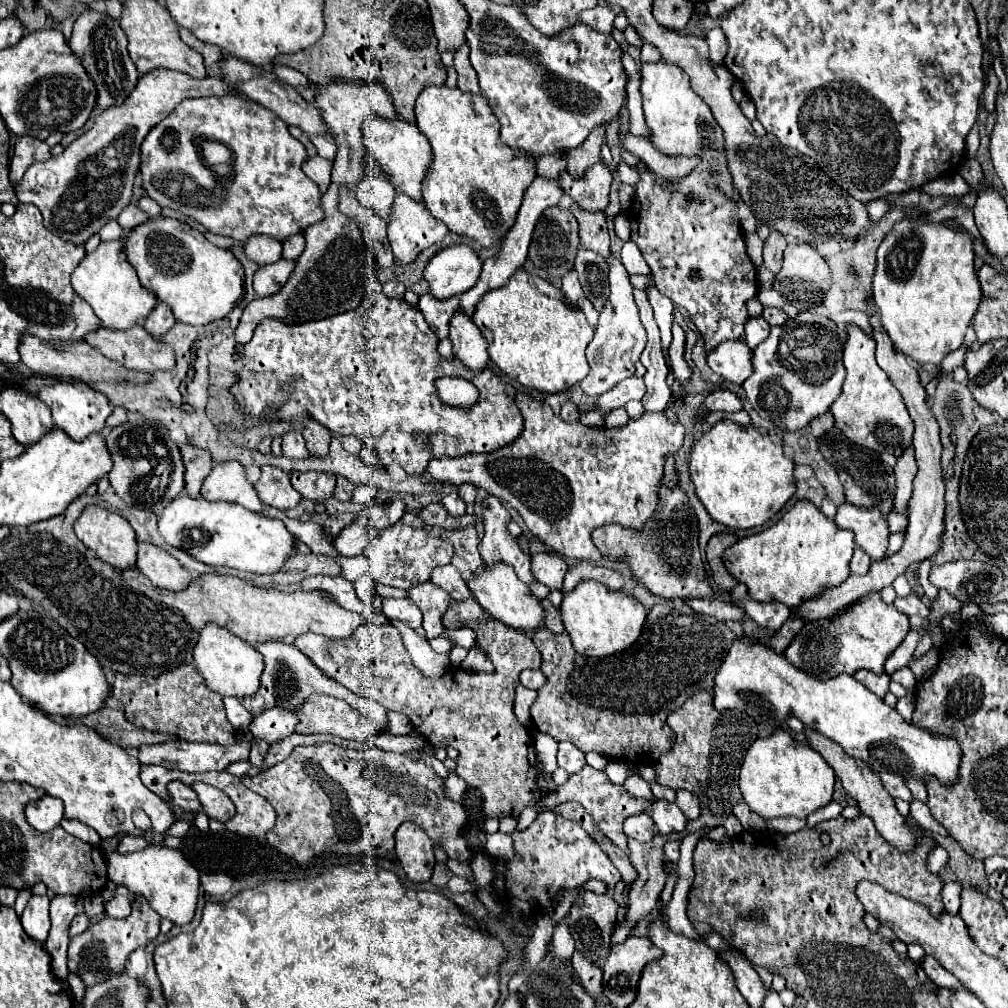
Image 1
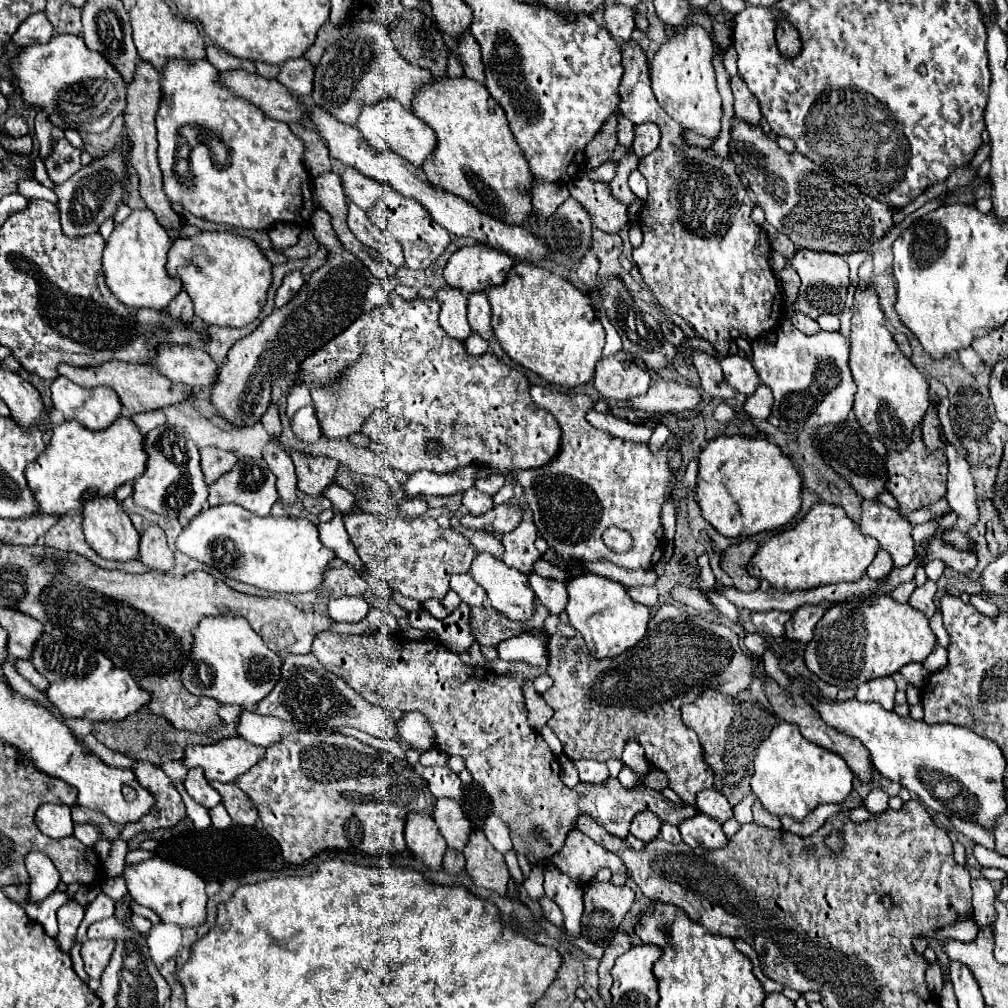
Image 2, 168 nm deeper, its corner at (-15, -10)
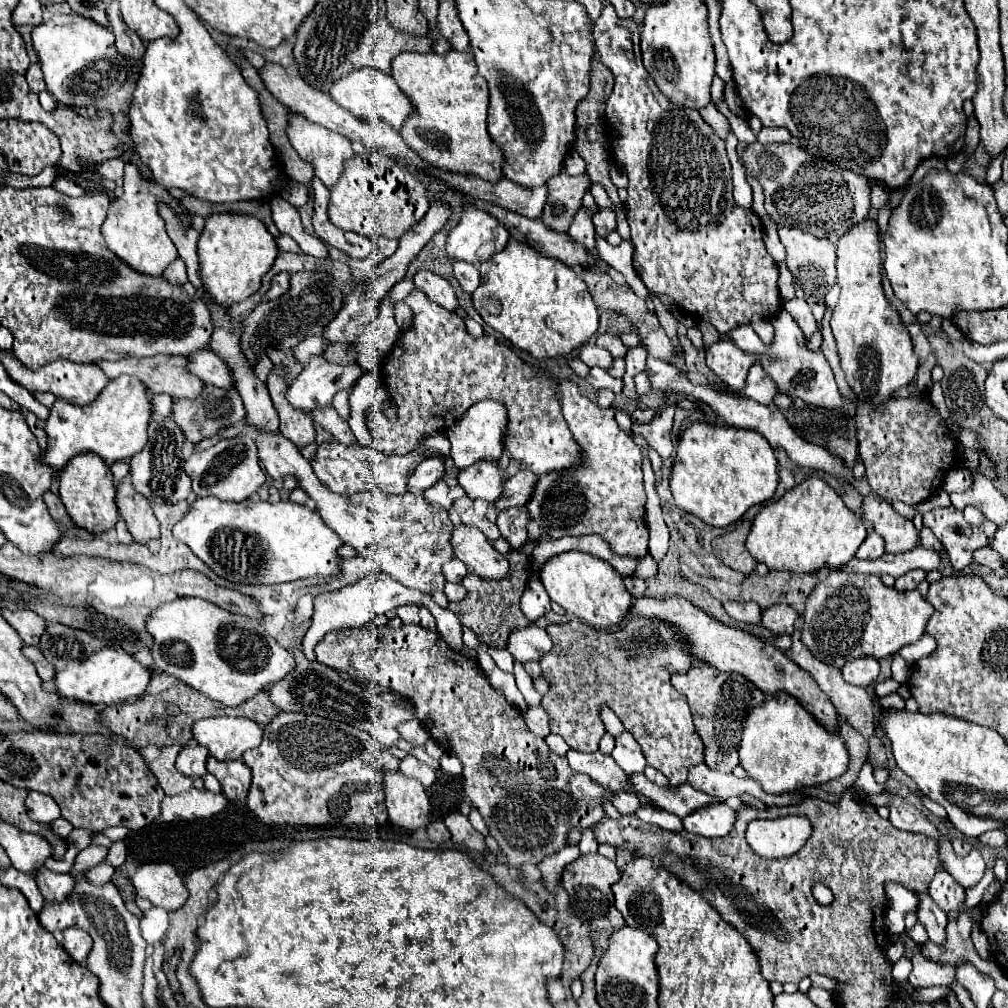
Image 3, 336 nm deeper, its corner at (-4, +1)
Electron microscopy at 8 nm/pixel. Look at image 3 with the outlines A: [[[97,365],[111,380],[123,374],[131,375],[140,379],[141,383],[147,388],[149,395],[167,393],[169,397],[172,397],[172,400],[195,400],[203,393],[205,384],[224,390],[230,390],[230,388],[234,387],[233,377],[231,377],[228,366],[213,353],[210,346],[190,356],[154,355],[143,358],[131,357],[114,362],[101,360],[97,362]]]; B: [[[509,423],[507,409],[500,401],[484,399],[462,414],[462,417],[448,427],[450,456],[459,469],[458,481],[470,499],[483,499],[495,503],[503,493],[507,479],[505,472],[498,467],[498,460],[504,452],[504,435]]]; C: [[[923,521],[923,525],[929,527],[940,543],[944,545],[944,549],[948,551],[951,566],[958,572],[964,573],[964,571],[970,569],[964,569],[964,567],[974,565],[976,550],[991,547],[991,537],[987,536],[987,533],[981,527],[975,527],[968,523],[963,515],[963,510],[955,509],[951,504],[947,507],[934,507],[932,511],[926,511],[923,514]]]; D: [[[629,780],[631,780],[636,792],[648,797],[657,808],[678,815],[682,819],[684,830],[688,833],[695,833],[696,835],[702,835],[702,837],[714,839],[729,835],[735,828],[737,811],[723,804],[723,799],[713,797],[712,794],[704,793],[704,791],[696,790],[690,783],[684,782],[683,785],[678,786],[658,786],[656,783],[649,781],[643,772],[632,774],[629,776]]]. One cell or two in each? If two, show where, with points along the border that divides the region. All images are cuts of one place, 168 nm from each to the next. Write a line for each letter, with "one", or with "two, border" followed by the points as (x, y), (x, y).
A: two, border (189, 356), (188, 368), (205, 383)
B: two, border (497, 460), (491, 457), (483, 457), (459, 470)
C: one
D: two, border (722, 804), (708, 804), (705, 807), (690, 812), (682, 819)

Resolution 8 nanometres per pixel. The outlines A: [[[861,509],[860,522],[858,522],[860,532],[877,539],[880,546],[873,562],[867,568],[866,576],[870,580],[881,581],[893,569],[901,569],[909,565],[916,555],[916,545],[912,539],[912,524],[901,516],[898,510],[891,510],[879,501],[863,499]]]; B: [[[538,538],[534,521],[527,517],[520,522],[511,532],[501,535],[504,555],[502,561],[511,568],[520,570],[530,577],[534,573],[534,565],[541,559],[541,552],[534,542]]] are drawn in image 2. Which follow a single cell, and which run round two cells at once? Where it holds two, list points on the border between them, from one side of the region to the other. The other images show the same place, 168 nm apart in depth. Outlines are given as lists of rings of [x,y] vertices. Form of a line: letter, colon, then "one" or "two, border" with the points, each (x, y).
A: two, border (880, 549), (883, 549), (890, 556), (894, 568)
B: one

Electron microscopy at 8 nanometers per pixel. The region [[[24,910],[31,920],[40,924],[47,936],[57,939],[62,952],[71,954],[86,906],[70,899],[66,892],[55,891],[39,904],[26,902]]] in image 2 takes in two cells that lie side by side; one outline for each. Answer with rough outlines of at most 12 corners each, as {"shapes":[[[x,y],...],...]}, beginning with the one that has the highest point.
{"shapes":[[[55,891],[39,904],[24,910],[47,936],[59,932],[57,912],[69,899]],[[69,899],[57,912],[60,950],[70,955],[86,906]]]}

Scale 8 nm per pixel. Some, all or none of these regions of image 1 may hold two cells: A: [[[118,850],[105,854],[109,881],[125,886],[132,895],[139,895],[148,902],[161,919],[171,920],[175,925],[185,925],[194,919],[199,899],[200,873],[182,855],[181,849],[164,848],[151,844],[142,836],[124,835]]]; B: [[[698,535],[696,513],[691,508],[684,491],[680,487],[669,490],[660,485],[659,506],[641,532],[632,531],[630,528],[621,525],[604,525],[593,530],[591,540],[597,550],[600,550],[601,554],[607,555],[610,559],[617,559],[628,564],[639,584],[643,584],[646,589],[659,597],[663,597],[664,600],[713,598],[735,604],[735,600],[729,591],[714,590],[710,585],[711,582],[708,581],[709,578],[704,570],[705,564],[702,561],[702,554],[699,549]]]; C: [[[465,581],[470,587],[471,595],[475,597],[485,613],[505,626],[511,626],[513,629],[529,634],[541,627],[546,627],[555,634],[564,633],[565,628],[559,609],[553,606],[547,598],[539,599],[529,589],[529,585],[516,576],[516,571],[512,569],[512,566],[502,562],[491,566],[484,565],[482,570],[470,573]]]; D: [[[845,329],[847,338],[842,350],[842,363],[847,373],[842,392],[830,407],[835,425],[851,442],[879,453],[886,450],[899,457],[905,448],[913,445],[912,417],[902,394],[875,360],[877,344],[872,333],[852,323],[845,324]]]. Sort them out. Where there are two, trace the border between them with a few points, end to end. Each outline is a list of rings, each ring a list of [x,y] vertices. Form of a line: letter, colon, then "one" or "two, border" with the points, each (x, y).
A: two, border (152, 844), (139, 850), (125, 853), (117, 851)
B: one
C: two, border (539, 599), (539, 604), (544, 612), (543, 626)
D: one

